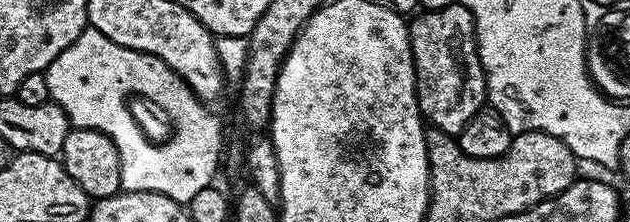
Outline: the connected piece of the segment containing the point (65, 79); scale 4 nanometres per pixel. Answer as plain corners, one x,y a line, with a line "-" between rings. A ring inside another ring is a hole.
88,26
87,30
81,33
81,37
77,37
77,41
73,41
73,45
69,49
65,49
65,53
61,53
61,57
57,57
50,65
47,66
46,72
47,84
49,85
49,93
51,94
50,102
53,102
67,114
67,119
71,122
72,128
88,127
94,131
105,133
113,141
113,145
117,145
117,153
121,157
121,188
125,191
148,191
149,193
161,193
165,197
169,197
173,201
184,205
190,204
193,197
197,197
197,193
201,193
201,189
212,186
216,182
215,170
219,167
219,150
223,147
223,127
219,124
219,119
214,115
212,108
208,104
202,103
191,91
191,86
181,78
173,69
169,69
169,65
165,65
165,61
161,61
157,57
153,57
149,53
133,52
125,49
121,45
117,45
113,41
109,41
109,37
105,37
105,33
101,33
96,27
-
131,59
139,62
139,80
131,83
-
129,96
142,97
149,103
152,103
166,116
170,123
170,135
161,143
151,142
143,135
142,130
138,127
137,121
131,115
128,107

